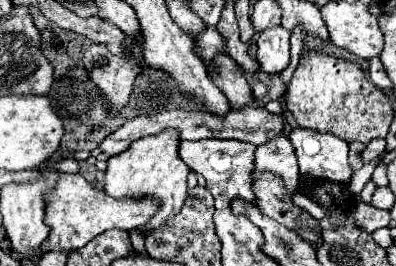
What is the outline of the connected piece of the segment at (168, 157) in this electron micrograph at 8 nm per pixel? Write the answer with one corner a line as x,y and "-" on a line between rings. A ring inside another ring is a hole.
163,130
155,136
147,136
137,140
135,144
131,144
131,148
127,148
125,152
121,152
119,156
113,156
107,160
107,172
105,172
105,192
109,196
115,198
123,198
123,196
133,196
133,198
143,198
143,196
155,196
161,202
161,210
155,214
155,218
151,218
151,222
145,224
145,228
141,228
141,234
147,234
149,230
159,228
161,224
165,224
167,218
175,216
185,198
187,198
187,174
189,168
187,164
179,158
179,132
175,130

